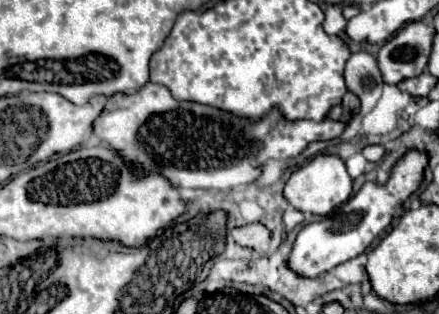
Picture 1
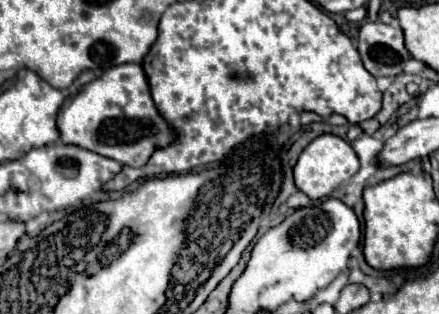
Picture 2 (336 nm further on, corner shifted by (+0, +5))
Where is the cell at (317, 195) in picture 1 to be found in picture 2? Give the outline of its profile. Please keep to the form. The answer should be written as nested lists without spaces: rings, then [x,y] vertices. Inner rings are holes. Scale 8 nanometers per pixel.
[[[323,134],[315,138],[299,156],[299,162],[293,170],[295,184],[301,192],[305,192],[311,200],[327,198],[335,188],[339,188],[343,182],[347,182],[355,172],[359,170],[359,158],[355,150],[345,142],[343,138],[335,134]]]

